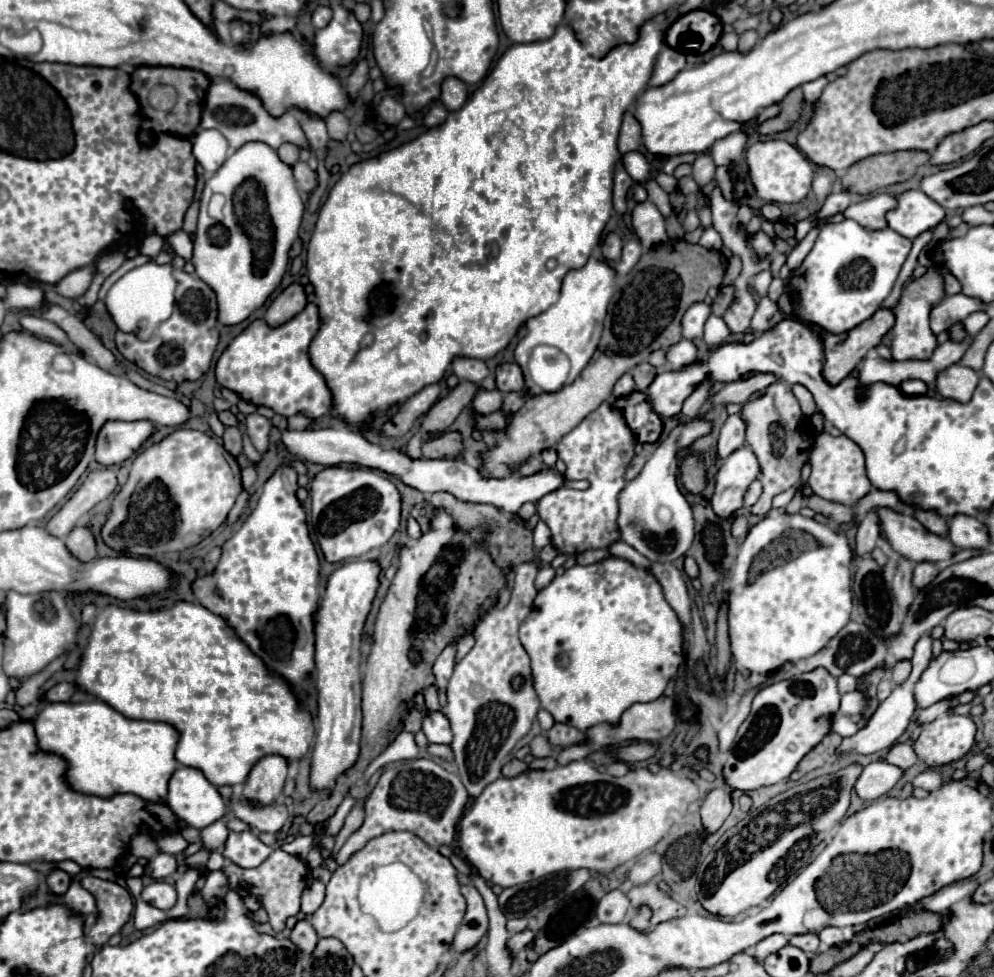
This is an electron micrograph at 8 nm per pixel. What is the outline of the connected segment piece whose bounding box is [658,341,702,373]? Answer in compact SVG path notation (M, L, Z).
M678 341L676 345L670 345L666 349L666 365L658 369L660 371L672 371L672 369L684 369L684 365L692 365L700 361L700 351L692 341Z

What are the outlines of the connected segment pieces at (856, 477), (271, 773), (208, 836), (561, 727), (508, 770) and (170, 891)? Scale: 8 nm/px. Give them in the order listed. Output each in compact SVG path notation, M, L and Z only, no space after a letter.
M830 433L816 435L814 447L810 451L810 463L812 463L812 473L808 479L808 487L822 499L842 505L856 505L856 501L860 501L860 497L868 495L872 489L864 469L864 453L846 435L838 437Z
M272 755L260 759L248 775L244 785L244 799L252 801L254 805L272 805L282 795L284 779L288 773L288 763L284 757Z
M220 819L218 823L212 823L210 827L206 827L202 831L202 845L206 851L222 851L224 849L224 843L228 839L228 827L226 827L226 821Z
M554 723L554 727L548 731L548 739L554 747L572 747L572 745L580 745L586 741L586 733L564 725L564 723Z
M512 759L508 761L504 767L502 767L502 775L504 777L516 777L520 773L524 773L528 769L528 765L524 761L518 761L518 759Z
M152 881L148 887L142 889L142 899L164 911L174 907L176 897L178 897L178 893L176 893L174 885L170 885L168 881Z

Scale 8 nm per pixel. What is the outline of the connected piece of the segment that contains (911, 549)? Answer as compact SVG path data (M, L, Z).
M880 507L876 509L876 513L880 513L880 531L882 531L886 545L894 553L898 553L900 557L908 557L914 563L922 563L922 561L936 563L936 561L950 561L952 559L952 553L954 553L952 543L946 537L940 537L940 535L926 531L924 525L920 525L916 521L916 517L906 515L906 513L896 513L894 509L880 509Z

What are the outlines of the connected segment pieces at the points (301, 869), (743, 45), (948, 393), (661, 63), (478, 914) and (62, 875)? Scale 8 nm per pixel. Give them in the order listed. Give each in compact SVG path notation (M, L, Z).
M274 849L272 855L262 865L258 865L254 869L244 869L244 867L234 865L234 863L224 865L222 869L230 881L230 887L240 897L256 897L262 903L262 907L266 909L266 913L270 917L270 925L276 933L284 931L288 917L296 917L300 913L302 891L306 887L310 887L310 883L312 883L310 867L306 867L306 863L302 859L288 855L282 849Z
M746 31L746 33L740 35L738 51L740 51L740 53L748 53L748 49L754 49L756 43L758 43L758 33L756 33L756 31Z
M962 365L948 367L936 381L936 389L944 399L968 403L972 399L972 393L978 385L978 375Z
M664 47L660 51L660 57L656 57L656 69L652 69L652 77L650 77L650 87L660 87L666 85L668 81L672 81L672 77L676 77L676 73L680 73L686 67L686 59L682 53Z
M464 885L460 891L468 907L466 907L464 921L460 929L456 931L456 937L450 945L450 951L456 955L462 955L474 949L480 943L480 939L488 933L488 915L486 915L486 907L480 893L476 891L474 885Z
M60 869L53 870L45 877L49 891L56 896L61 896L66 893L71 884L71 880L72 878Z

